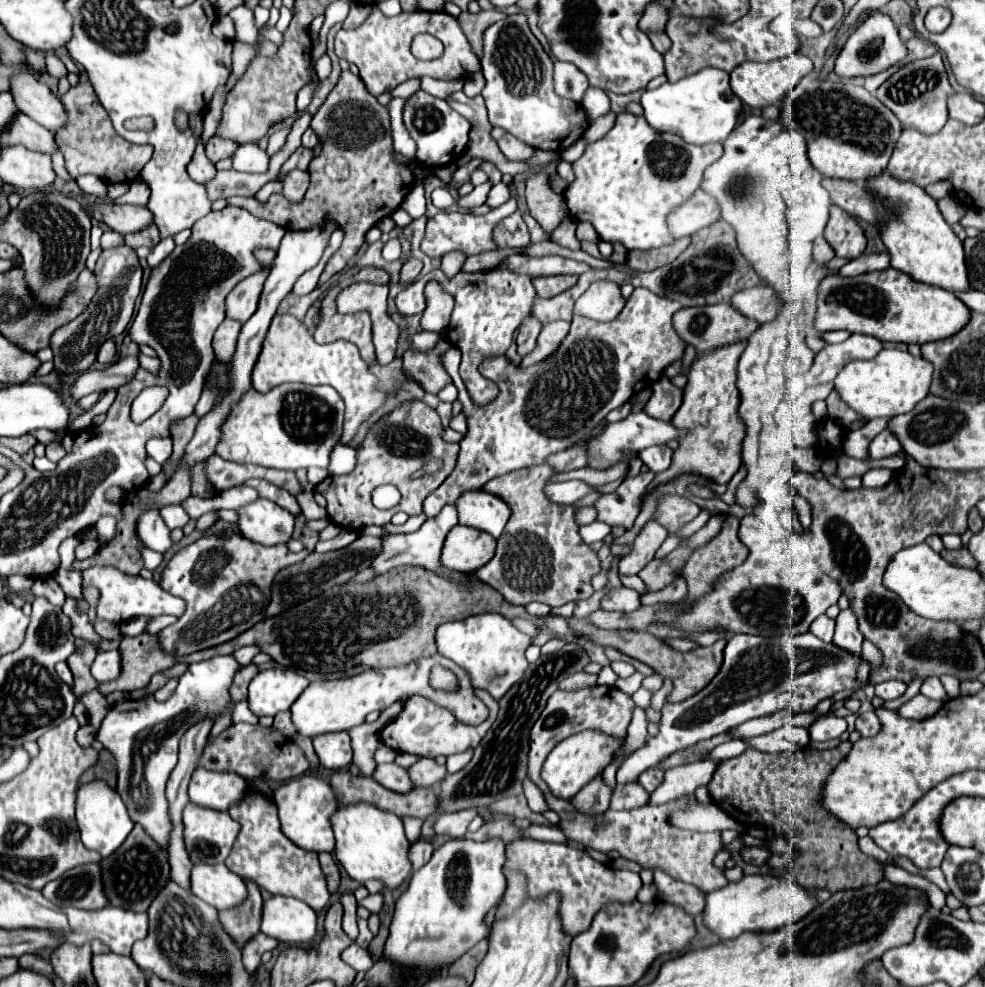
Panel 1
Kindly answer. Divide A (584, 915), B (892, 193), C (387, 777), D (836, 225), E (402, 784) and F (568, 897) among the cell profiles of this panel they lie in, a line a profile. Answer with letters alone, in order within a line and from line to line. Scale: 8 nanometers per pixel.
A F
B
C E
D

